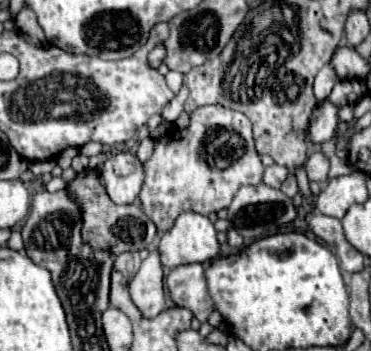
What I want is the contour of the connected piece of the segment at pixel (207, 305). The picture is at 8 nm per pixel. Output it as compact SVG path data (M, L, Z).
M184 264L166 276L166 286L174 304L192 310L192 314L206 322L214 310L214 302L208 292L200 290L200 282L204 286L204 266L202 264Z

